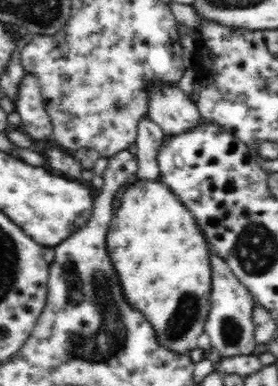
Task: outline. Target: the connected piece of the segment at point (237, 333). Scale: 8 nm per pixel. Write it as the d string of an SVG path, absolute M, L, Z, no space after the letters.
M210 250L213 265L211 278L210 310L204 322L204 332L208 334L211 346L220 352L223 358L234 356L251 356L256 348L254 341L255 326L253 308L255 305L252 293L227 268L226 261Z

